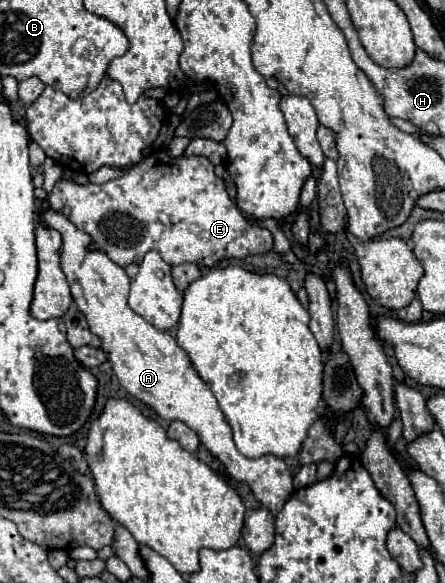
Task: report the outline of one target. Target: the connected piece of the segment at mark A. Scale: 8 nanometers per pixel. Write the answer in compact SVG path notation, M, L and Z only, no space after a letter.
M39 205L37 213L43 225L51 225L51 229L61 233L61 269L71 287L73 301L87 317L91 333L103 341L103 351L107 353L121 387L135 399L155 409L161 419L183 421L189 425L199 435L201 443L227 467L235 481L245 481L253 495L271 513L279 513L287 503L287 497L293 493L293 475L287 467L286 458L263 455L261 459L249 459L241 455L233 443L231 429L225 427L225 417L217 405L217 399L213 397L209 385L203 383L193 369L187 353L167 331L155 329L127 305L129 277L125 269L115 265L101 249L93 249L91 237L77 229L61 213L55 213L51 207L43 205Z

